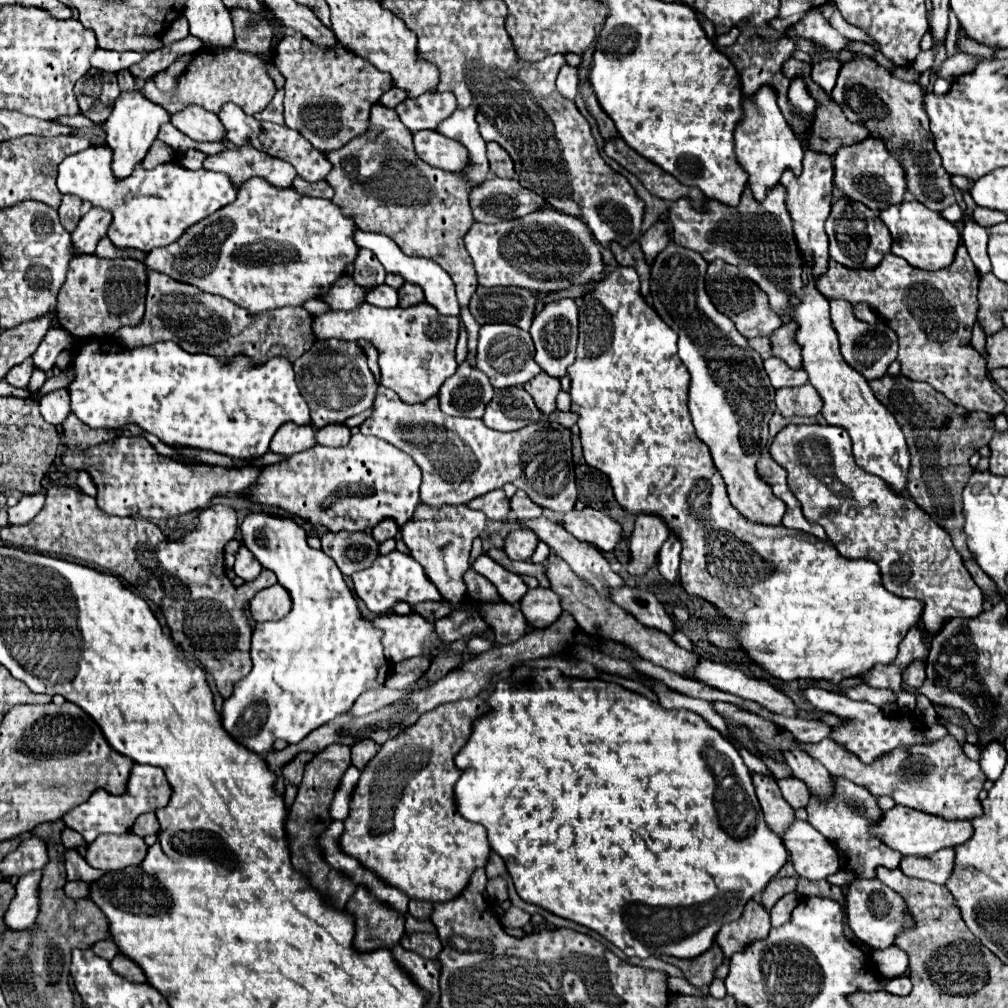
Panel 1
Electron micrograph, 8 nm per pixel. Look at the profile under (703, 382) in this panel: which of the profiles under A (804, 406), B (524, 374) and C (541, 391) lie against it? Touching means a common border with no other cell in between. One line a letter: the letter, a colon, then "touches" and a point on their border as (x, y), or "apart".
A: touches (774, 400)
B: apart
C: apart

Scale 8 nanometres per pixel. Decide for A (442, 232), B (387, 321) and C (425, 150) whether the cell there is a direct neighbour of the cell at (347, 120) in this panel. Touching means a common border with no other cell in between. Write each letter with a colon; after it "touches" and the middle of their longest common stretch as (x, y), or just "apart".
A: touches (360, 135)
B: apart
C: apart

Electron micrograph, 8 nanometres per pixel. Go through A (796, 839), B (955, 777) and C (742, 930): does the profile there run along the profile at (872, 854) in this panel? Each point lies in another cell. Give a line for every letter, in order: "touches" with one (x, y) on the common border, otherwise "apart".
A: touches (827, 839)
B: touches (856, 783)
C: apart

